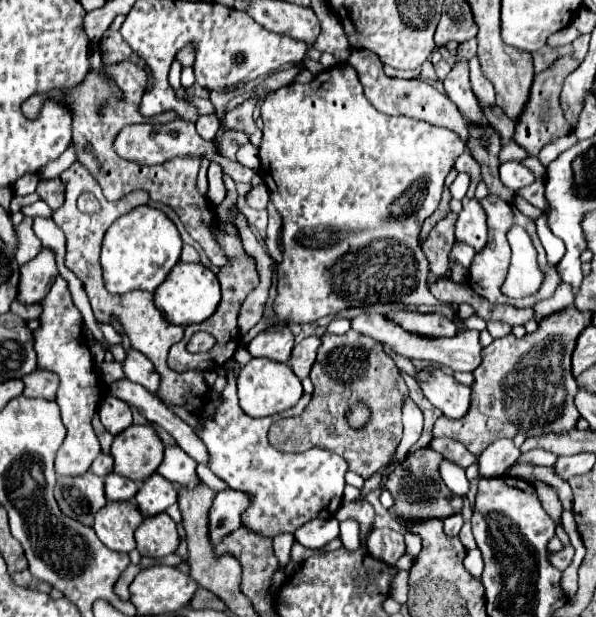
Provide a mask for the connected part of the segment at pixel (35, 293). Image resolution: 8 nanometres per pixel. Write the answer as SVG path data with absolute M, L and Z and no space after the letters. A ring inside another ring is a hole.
M45 247L35 259L21 267L17 301L23 305L39 303L49 293L49 287L53 285L55 277L57 277L55 255L51 249Z

